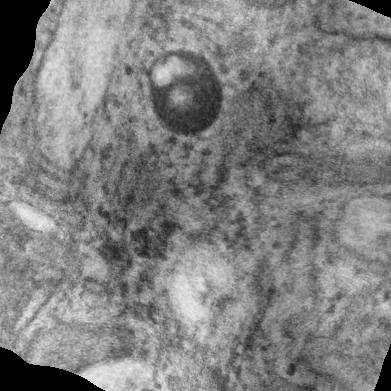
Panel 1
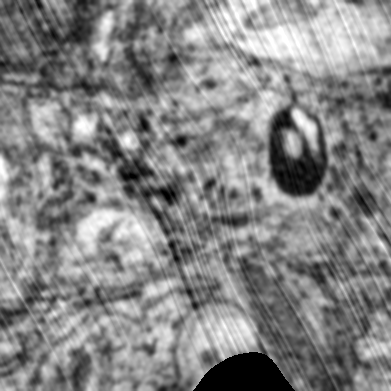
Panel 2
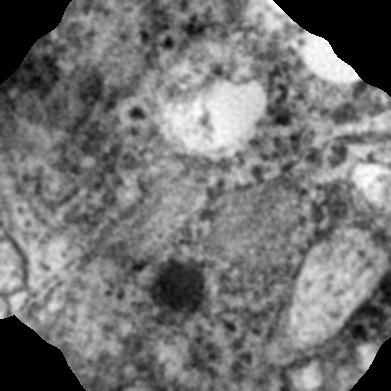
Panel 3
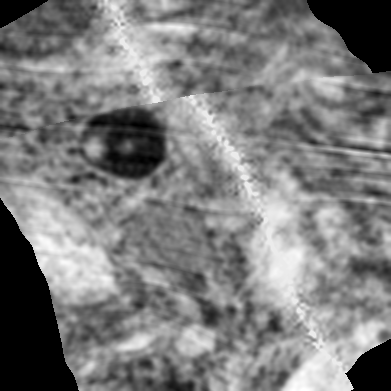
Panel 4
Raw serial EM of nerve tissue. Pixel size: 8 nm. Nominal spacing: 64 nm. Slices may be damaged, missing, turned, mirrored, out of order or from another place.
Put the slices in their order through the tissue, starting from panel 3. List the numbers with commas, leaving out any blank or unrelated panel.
3, 4, 1, 2

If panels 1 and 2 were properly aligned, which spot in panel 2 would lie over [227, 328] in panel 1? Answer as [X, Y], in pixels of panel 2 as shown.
[88, 276]

